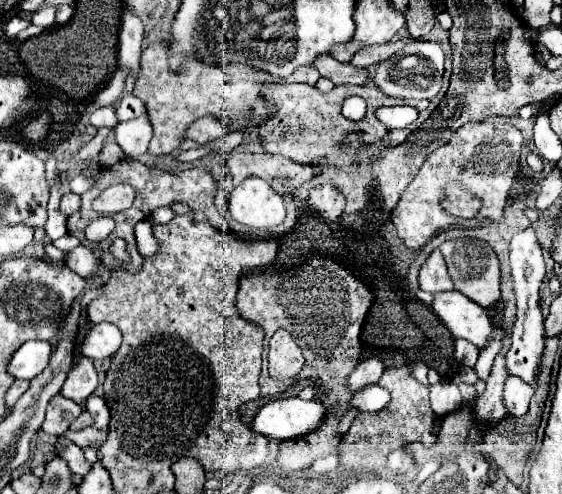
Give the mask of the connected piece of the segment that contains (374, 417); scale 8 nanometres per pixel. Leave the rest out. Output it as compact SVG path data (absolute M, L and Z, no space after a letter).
M386 368L380 386L390 390L390 404L388 408L374 412L374 414L358 414L348 430L348 434L342 438L338 452L340 452L340 470L346 470L348 474L380 474L386 466L386 456L394 450L392 446L402 446L408 442L422 442L422 444L434 444L434 418L436 414L430 408L428 400L428 388L420 384L408 368Z

